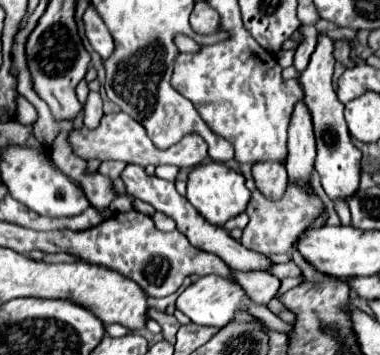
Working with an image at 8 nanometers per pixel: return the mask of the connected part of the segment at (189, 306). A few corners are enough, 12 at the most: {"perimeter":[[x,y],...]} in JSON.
{"perimeter":[[215,274],[191,284],[175,308],[201,326],[221,328],[247,308],[269,330],[291,336],[267,306]]}

